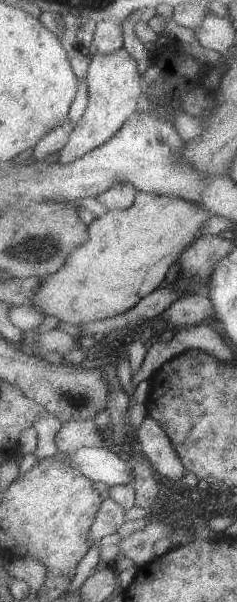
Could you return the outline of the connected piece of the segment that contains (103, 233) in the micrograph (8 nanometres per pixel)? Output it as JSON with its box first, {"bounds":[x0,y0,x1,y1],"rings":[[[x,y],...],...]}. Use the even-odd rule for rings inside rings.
{"bounds":[34,191,212,325],"rings":[[[141,191],[131,208],[108,211],[89,225],[91,240],[72,252],[68,263],[58,273],[43,279],[34,306],[40,307],[46,315],[53,315],[71,325],[108,320],[128,313],[164,283],[172,265],[180,261],[187,248],[200,238],[202,227],[212,215],[202,205],[182,197]]]}

